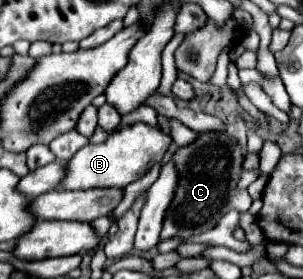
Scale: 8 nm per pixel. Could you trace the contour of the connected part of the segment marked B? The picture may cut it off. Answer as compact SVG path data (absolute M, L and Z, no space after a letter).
M132 124L114 132L104 144L86 144L80 148L72 160L64 164L64 180L60 180L62 190L88 190L88 188L126 188L130 182L146 174L154 162L160 162L170 146L172 138L156 126Z

